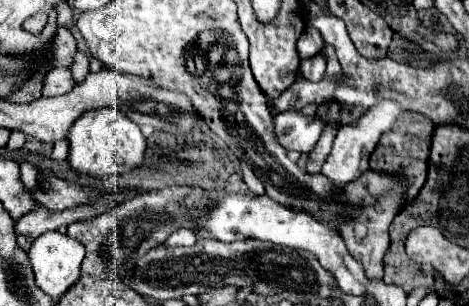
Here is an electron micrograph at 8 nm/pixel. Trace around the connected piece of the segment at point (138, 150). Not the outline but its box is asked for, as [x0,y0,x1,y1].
[68,108,146,178]

